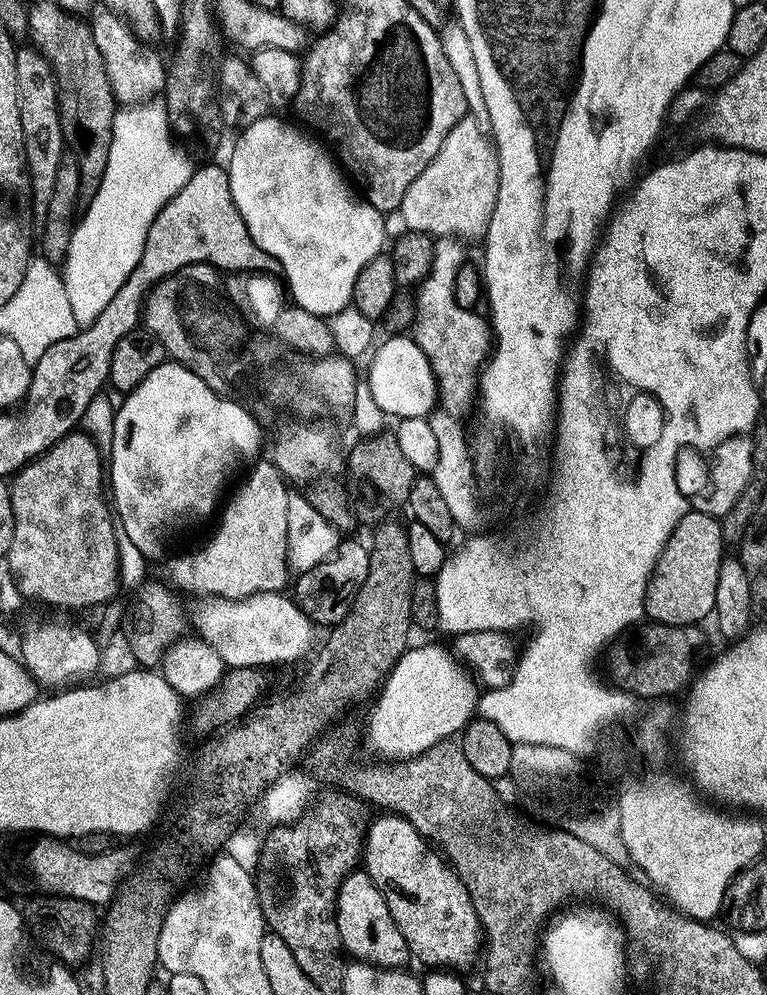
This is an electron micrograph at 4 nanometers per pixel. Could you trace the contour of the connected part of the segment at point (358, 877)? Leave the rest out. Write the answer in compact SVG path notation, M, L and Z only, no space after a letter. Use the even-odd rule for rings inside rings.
M351 872L342 882L338 890L336 917L340 947L353 961L373 964L376 968L403 969L407 965L404 963L410 960L410 953L406 946L406 938L402 938L402 930L394 926L394 918L390 918L386 898L382 898L378 886L374 886L367 872Z

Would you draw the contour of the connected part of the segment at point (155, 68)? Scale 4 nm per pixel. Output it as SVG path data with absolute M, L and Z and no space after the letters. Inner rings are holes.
M95 7L90 16L90 23L94 42L97 42L103 64L106 66L106 76L110 80L112 95L119 105L132 106L147 102L163 91L166 87L167 67L149 43L109 8Z

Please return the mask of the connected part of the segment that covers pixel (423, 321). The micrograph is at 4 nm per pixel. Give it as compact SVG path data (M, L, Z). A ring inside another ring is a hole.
M441 236L434 246L434 262L428 276L415 289L416 320L410 335L416 347L426 354L432 373L436 375L438 396L448 408L464 408L473 403L478 377L492 351L494 337L489 321L479 311L468 311L455 301L454 278L466 262L465 245L453 236Z

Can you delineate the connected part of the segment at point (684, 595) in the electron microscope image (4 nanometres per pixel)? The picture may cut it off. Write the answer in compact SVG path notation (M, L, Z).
M693 508L679 520L648 580L644 613L653 623L697 625L713 613L718 570L726 554L720 523L717 517Z

